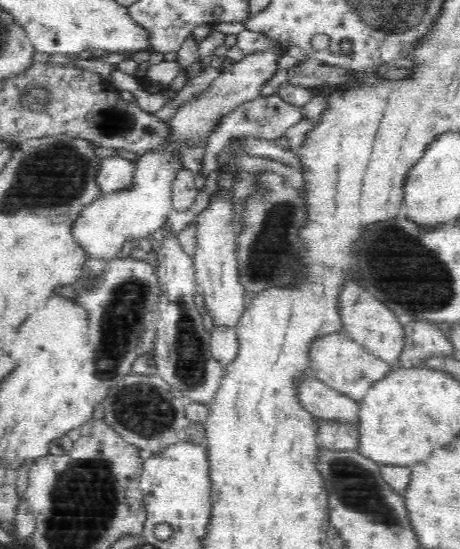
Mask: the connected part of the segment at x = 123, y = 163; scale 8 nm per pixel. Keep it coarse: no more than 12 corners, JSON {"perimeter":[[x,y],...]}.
{"perimeter":[[103,160],[97,184],[103,194],[130,191],[136,161]]}

